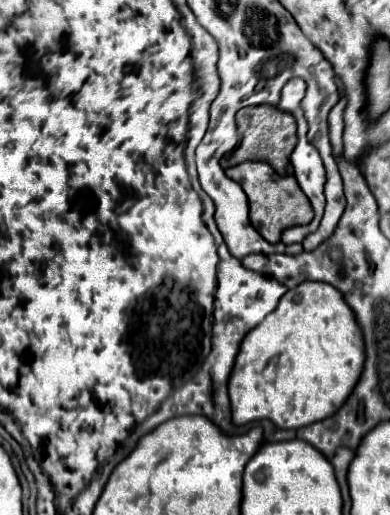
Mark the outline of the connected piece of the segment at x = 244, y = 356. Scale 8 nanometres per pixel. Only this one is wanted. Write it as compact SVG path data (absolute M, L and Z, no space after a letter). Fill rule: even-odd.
M304 281L284 293L276 311L240 343L228 381L232 423L270 419L280 429L300 429L338 411L364 367L364 341L352 309L328 283Z

